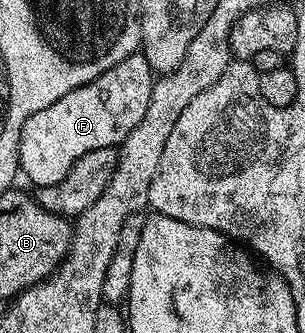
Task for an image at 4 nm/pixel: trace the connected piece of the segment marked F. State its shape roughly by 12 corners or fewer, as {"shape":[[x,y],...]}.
{"shape":[[141,53],[23,123],[19,169],[57,185],[119,147],[156,76]]}

